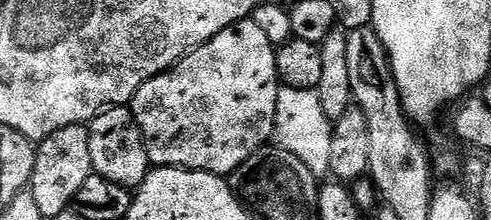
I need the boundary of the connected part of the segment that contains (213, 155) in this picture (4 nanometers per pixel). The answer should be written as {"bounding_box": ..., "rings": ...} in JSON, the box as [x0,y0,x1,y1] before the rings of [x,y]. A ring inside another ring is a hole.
{"bounding_box":[136,18,280,172],"rings":[[[253,18],[237,22],[234,26],[229,26],[224,32],[212,36],[202,46],[195,46],[186,57],[174,63],[170,69],[162,74],[152,76],[139,88],[136,99],[136,117],[149,145],[162,153],[161,161],[166,164],[189,164],[194,168],[209,168],[215,172],[227,172],[226,170],[237,171],[244,163],[255,154],[260,147],[267,145],[271,141],[270,137],[275,137],[278,124],[278,91],[280,89],[280,75],[278,72],[277,47],[270,40],[268,34],[264,32],[262,26]]]}

